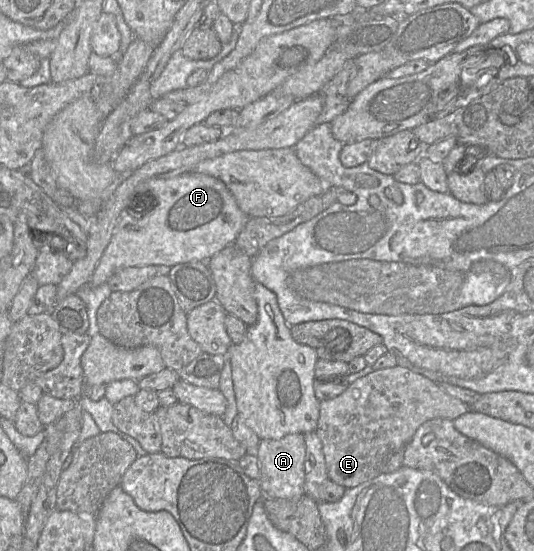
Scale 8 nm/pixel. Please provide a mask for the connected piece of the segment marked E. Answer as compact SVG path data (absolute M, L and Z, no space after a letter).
M400 366L373 371L352 382L337 397L319 402L315 433L321 440L328 479L345 489L371 480L383 473L388 460L404 449L423 423L436 418L454 420L469 411L469 405L448 395L439 384L421 374Z

